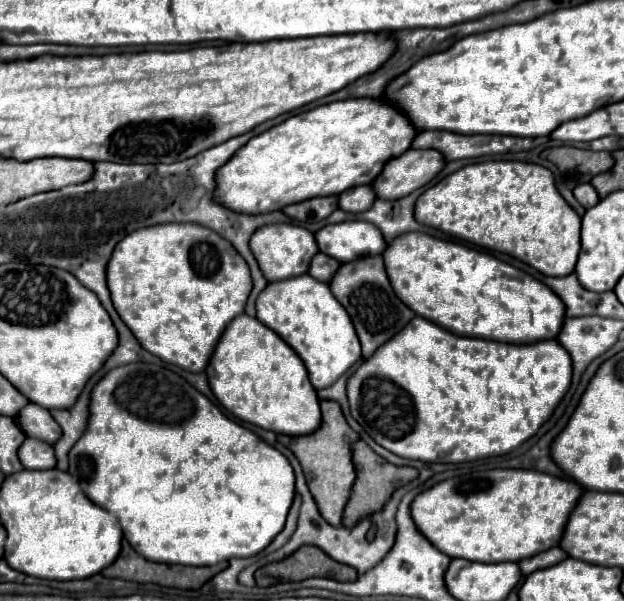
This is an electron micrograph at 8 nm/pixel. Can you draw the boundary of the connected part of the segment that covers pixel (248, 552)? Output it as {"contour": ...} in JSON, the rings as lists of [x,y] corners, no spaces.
{"contour":[[[134,362],[134,364],[124,364],[118,368],[112,368],[96,382],[96,386],[92,388],[92,394],[90,394],[88,426],[86,426],[84,434],[80,436],[80,440],[72,446],[72,450],[68,454],[68,462],[70,462],[70,468],[68,468],[70,476],[74,476],[74,480],[78,480],[80,488],[86,492],[86,496],[100,508],[106,508],[108,512],[112,512],[118,518],[130,546],[140,556],[144,556],[146,560],[152,560],[152,562],[184,564],[184,566],[210,566],[210,564],[218,564],[228,558],[254,556],[260,550],[264,550],[274,540],[274,536],[284,528],[286,514],[294,500],[294,470],[284,454],[280,454],[276,448],[266,444],[262,438],[258,438],[248,428],[226,418],[216,404],[212,404],[204,394],[200,394],[196,388],[192,388],[184,378],[180,378],[178,374],[174,374],[162,366],[154,366],[154,364],[146,364],[146,362]]]}

